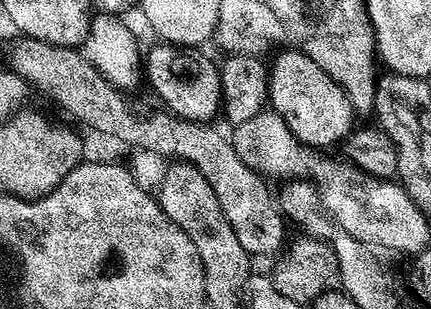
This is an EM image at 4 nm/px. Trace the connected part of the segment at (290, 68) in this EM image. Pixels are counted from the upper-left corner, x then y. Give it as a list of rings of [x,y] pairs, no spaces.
[[[282,50],[269,67],[269,103],[302,144],[312,149],[333,147],[354,130],[355,112],[347,93],[302,51]]]

